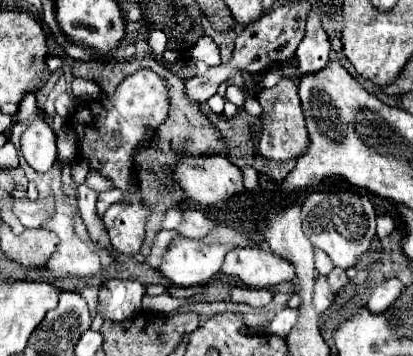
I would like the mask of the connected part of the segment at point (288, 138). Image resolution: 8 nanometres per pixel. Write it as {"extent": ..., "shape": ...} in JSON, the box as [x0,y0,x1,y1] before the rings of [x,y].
{"extent":[258,78,310,162],"shape":[[[282,78],[274,88],[262,90],[258,94],[258,102],[264,108],[264,116],[262,116],[264,132],[260,138],[260,154],[274,162],[286,162],[290,158],[300,158],[302,154],[306,154],[310,146],[310,138],[306,132],[306,120],[302,114],[296,84],[290,78]]]}

